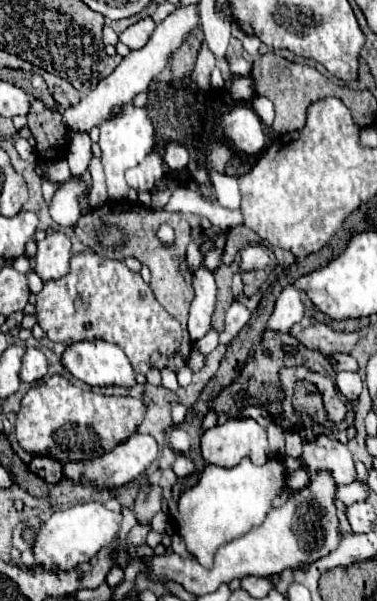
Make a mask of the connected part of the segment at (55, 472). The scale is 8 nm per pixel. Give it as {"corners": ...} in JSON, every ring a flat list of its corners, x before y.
{"corners":[[33,456,33,460,29,462,29,468,49,484,57,484,59,480,63,480,61,462,53,460,49,456]]}

